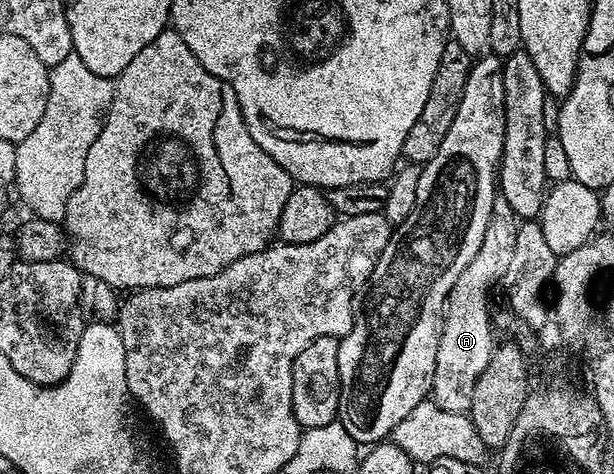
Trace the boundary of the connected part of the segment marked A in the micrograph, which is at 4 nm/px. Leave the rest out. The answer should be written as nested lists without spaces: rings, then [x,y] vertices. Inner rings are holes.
[[[503,198],[494,199],[487,233],[483,233],[483,245],[479,245],[479,253],[471,257],[467,269],[459,273],[459,281],[455,281],[451,289],[449,301],[445,304],[445,324],[441,327],[439,353],[435,353],[435,377],[431,392],[431,398],[439,409],[460,415],[471,409],[475,381],[479,381],[479,373],[487,369],[487,361],[491,361],[495,346],[495,315],[492,310],[489,312],[489,294],[507,273],[507,265],[511,265],[518,226],[519,220],[511,205],[507,205]]]

